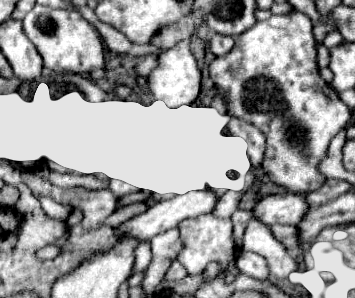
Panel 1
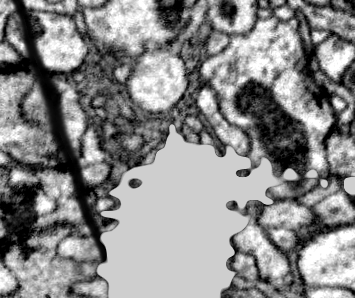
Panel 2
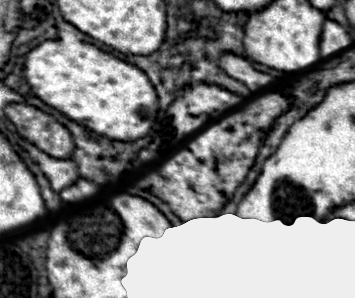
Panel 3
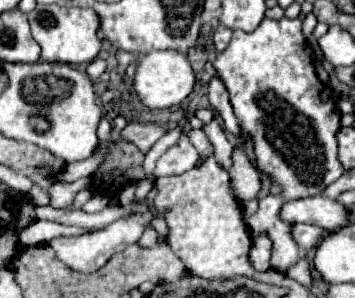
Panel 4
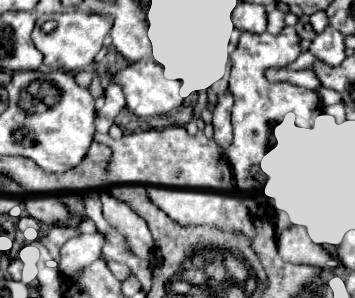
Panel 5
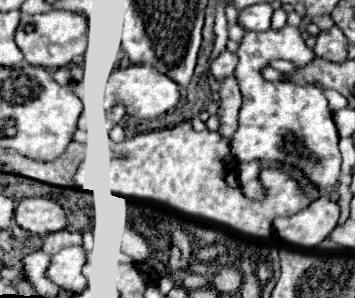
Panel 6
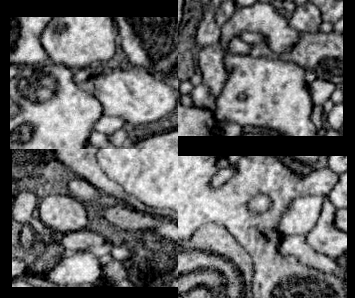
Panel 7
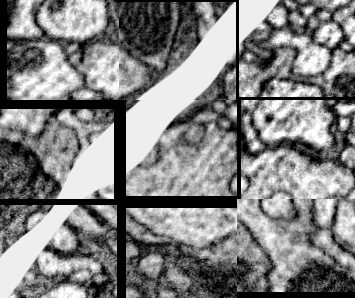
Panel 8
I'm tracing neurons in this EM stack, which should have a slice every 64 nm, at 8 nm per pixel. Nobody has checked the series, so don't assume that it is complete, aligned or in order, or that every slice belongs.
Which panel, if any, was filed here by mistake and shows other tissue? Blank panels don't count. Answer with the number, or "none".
3

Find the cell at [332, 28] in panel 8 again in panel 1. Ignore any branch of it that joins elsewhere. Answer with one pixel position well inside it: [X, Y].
[346, 60]

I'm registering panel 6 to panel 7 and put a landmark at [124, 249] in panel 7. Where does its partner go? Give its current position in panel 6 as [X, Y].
[130, 245]

